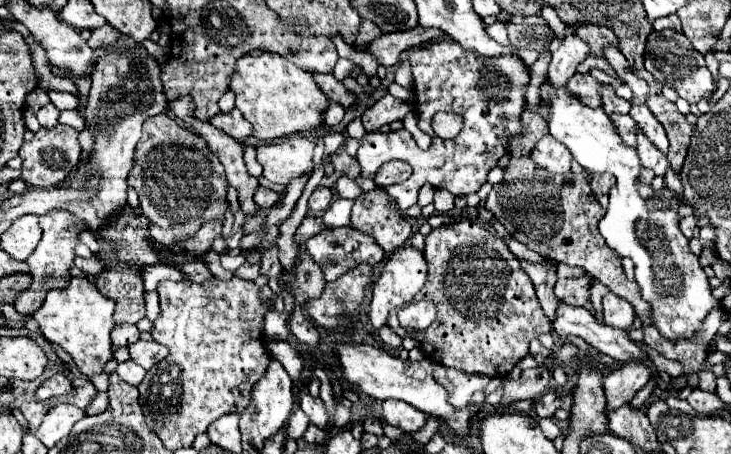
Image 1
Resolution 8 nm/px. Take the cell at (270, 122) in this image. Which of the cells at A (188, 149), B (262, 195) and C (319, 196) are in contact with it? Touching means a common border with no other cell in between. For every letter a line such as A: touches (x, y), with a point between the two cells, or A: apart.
A: apart
B: apart
C: apart

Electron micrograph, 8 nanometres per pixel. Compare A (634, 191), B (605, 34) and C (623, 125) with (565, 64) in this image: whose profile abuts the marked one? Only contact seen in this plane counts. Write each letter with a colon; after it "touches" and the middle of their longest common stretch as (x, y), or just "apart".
A: touches (554, 85)
B: touches (585, 41)
C: apart

